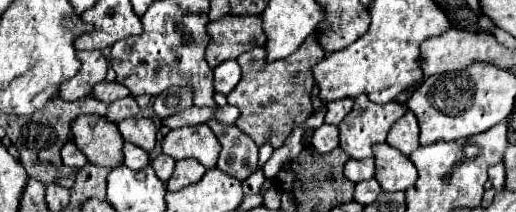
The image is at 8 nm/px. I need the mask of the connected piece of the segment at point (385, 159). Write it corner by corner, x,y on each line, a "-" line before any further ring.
375,144
375,178
383,186
385,192
399,192
409,190
413,182
417,180
417,170
413,162
403,156
399,150
395,150
389,144

